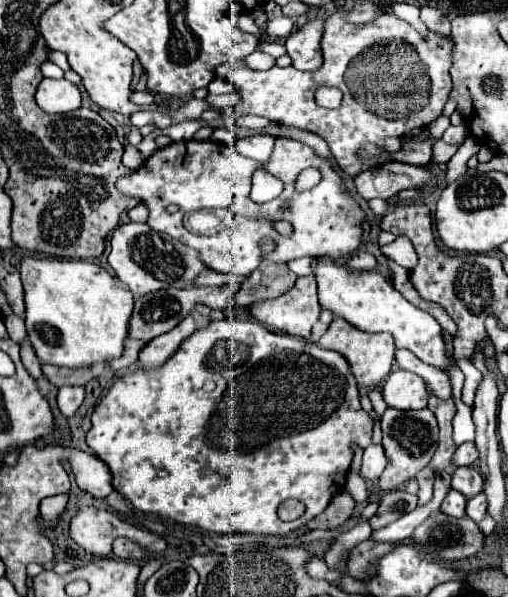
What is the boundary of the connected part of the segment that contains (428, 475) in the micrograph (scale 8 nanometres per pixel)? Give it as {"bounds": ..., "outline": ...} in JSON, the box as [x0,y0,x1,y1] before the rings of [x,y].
{"bounds":[416,466,434,504],"outline":[[[426,466],[418,476],[416,476],[418,484],[420,484],[420,492],[418,492],[418,498],[420,498],[420,504],[426,504],[430,498],[432,498],[432,484],[434,484],[434,470],[432,466]]]}

